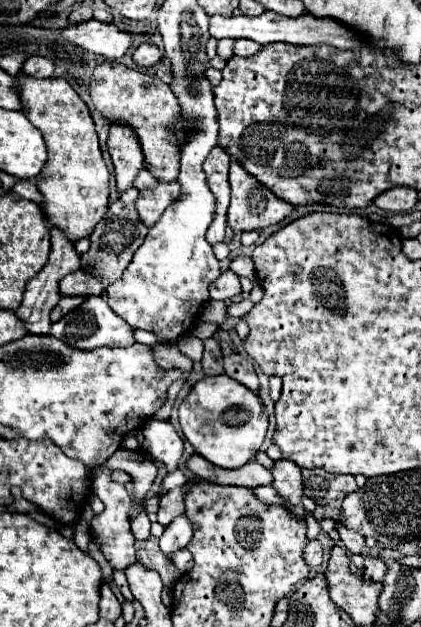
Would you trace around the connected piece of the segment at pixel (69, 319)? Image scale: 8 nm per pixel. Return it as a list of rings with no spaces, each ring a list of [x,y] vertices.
[[[88,297],[78,309],[70,311],[60,321],[52,323],[50,335],[60,339],[62,343],[68,343],[70,347],[84,349],[84,351],[96,349],[96,347],[130,347],[130,345],[134,345],[132,327],[128,327],[128,323],[124,323],[124,319],[120,319],[102,297]]]

